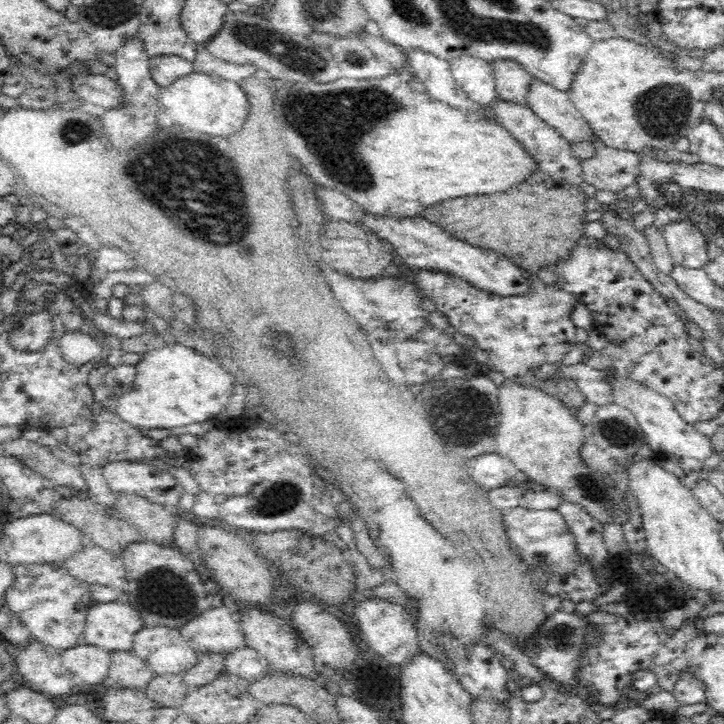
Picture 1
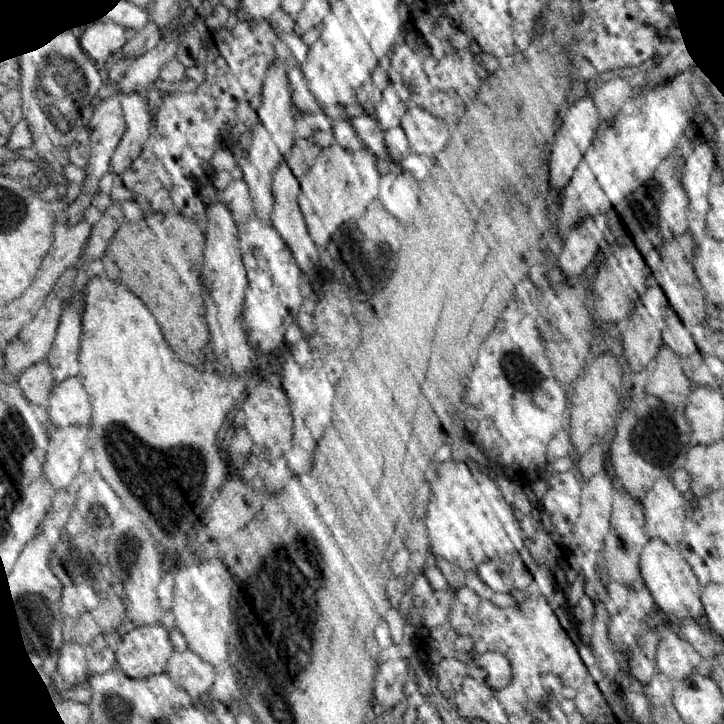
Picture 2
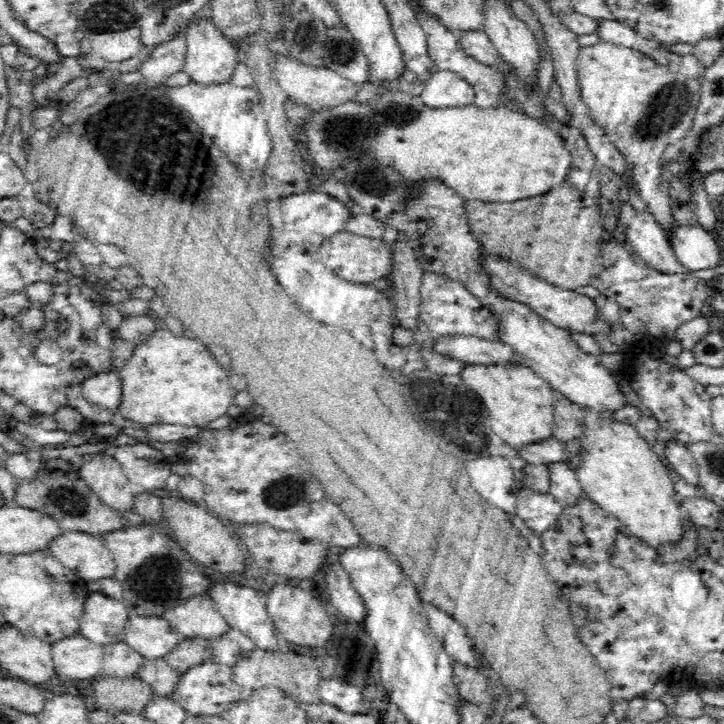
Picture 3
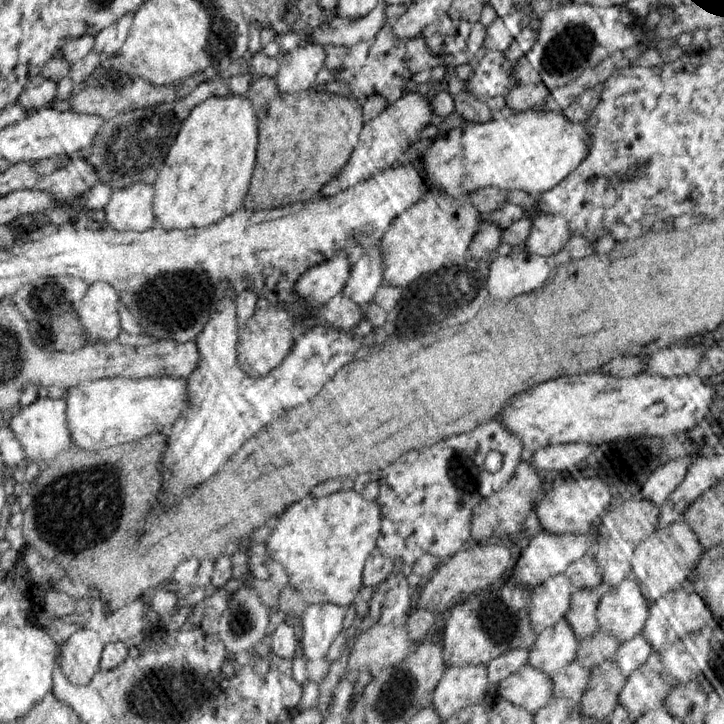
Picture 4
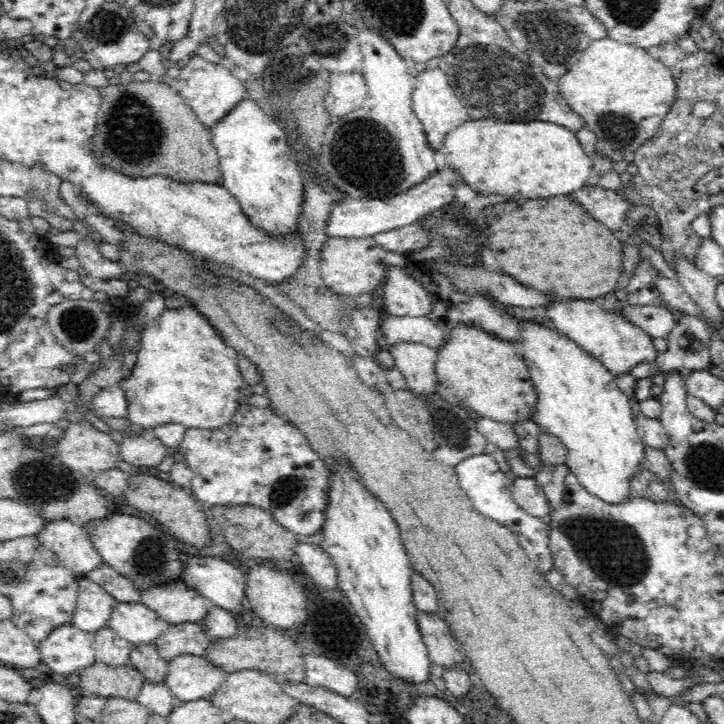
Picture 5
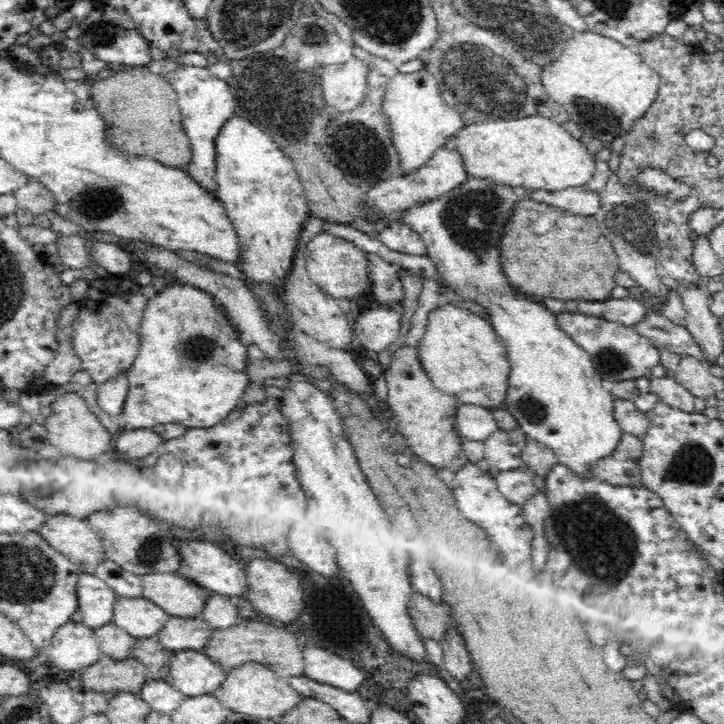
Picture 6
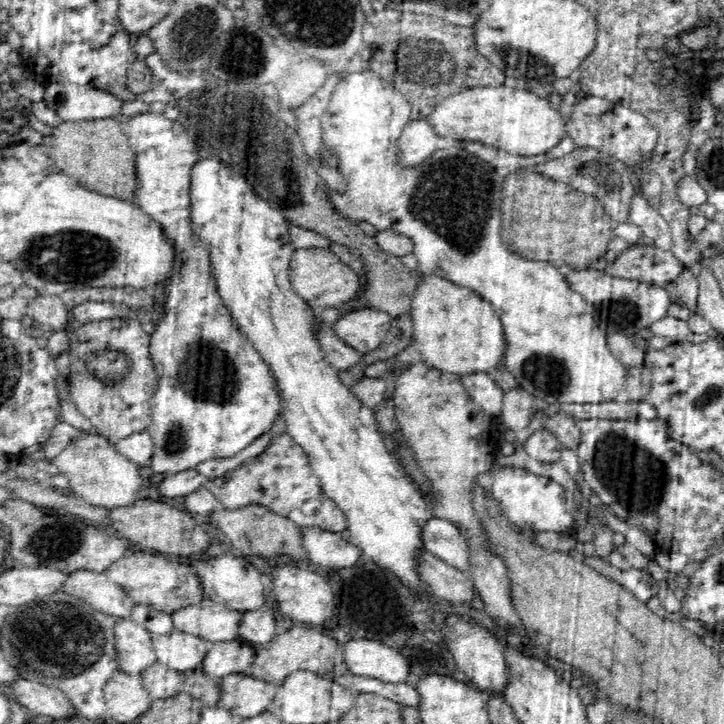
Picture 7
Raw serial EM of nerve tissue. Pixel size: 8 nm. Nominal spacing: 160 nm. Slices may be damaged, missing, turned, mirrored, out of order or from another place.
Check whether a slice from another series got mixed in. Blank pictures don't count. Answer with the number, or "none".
none

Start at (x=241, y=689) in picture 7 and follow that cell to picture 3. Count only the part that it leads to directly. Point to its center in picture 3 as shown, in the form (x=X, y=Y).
(x=208, y=690)

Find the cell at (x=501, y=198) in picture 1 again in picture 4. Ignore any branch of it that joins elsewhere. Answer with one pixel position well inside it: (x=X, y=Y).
(x=305, y=138)

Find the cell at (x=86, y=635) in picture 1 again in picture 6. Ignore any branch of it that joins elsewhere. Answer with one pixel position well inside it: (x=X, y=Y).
(x=96, y=604)

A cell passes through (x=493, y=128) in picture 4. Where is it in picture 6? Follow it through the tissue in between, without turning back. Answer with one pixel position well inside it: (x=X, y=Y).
(x=557, y=397)

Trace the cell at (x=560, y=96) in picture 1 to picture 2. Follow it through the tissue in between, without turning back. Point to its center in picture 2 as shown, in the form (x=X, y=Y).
(x=32, y=345)

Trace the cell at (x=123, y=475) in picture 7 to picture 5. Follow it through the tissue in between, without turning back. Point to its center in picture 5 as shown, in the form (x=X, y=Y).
(x=82, y=448)

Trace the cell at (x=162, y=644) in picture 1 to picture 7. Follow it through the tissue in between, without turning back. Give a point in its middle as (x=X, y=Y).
(x=182, y=651)

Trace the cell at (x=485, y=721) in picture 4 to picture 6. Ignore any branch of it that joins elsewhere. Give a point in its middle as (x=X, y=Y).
(x=18, y=575)

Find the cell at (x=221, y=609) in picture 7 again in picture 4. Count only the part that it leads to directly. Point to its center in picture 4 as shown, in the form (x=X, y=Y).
(x=550, y=600)

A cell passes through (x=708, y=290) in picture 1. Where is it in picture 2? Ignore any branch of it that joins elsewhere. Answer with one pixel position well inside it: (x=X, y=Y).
(x=135, y=106)

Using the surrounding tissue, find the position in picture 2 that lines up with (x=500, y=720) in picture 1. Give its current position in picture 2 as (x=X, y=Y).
(x=616, y=74)

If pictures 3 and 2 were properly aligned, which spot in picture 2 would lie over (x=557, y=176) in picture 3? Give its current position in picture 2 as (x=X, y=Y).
(x=107, y=275)

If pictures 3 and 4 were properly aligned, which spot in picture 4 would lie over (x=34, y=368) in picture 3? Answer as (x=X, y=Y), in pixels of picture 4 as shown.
(x=273, y=678)

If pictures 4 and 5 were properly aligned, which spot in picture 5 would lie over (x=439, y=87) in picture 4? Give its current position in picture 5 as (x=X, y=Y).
(x=648, y=356)

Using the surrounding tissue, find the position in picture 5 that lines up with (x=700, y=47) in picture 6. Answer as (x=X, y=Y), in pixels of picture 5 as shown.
(x=709, y=49)

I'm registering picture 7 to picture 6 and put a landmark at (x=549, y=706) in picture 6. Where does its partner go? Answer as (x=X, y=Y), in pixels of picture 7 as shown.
(x=608, y=659)

